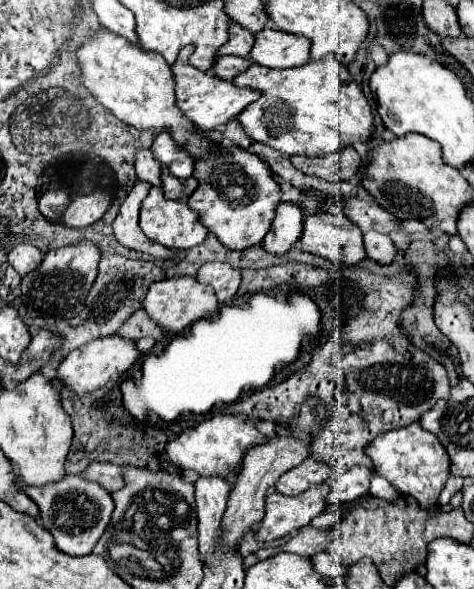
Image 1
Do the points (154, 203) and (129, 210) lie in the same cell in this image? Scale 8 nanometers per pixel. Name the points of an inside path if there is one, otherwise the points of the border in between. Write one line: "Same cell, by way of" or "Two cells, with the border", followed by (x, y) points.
Two cells, with the border (151, 186), (148, 196), (144, 199), (139, 210), (140, 227), (148, 239), (157, 241), (164, 245), (164, 247), (174, 251)

